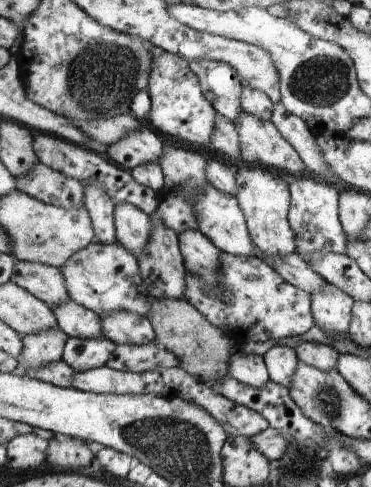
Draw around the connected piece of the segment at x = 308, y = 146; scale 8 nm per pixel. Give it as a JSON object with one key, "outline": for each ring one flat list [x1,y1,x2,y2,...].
{"outline":[[281,100,273,104,273,113,270,119,284,135,284,138,300,153,308,172,316,178,330,182,330,184,337,182,323,159,322,151,315,139,312,123,288,112]]}

